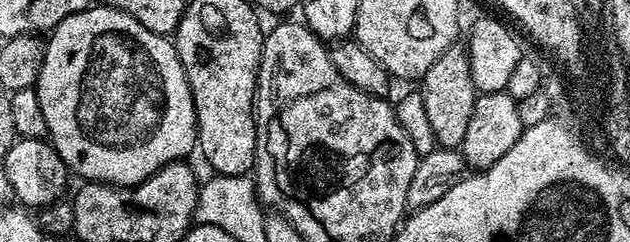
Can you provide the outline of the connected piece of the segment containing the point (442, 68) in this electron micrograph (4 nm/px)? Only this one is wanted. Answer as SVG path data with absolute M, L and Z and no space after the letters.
M462 42L452 43L445 49L445 53L441 53L441 57L437 57L437 61L433 61L433 65L429 65L421 80L421 94L436 144L452 149L462 148L465 128L469 125L469 117L473 117L473 105L477 98L467 48Z

